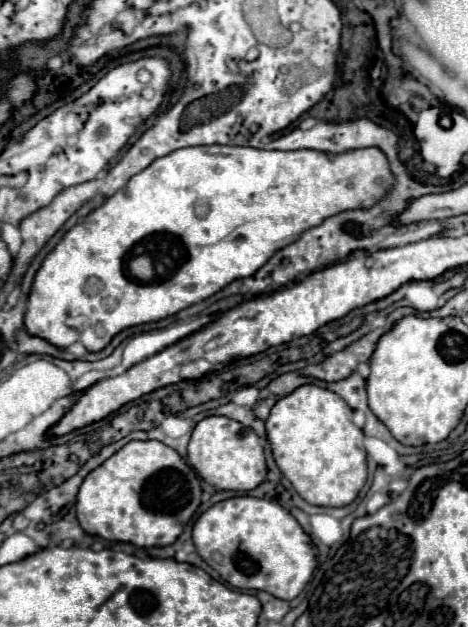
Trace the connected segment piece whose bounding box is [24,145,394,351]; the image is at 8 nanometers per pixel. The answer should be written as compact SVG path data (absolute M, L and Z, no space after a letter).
M204 145L204 147L178 149L166 157L156 159L144 171L134 175L124 189L114 193L102 207L92 211L92 215L88 215L82 223L74 225L62 237L62 241L54 247L54 251L48 253L48 257L42 261L42 267L38 269L38 273L34 277L32 291L28 297L28 311L26 311L26 319L24 319L26 331L30 331L30 335L42 335L42 339L54 343L56 347L70 347L72 343L80 341L88 351L100 351L102 347L106 347L110 343L110 339L118 331L132 327L132 325L160 321L164 317L178 313L180 309L186 309L194 303L208 299L210 295L214 295L216 291L226 287L228 283L254 275L254 271L258 271L258 267L262 267L270 259L270 255L274 255L278 249L296 241L306 229L312 229L312 227L320 225L324 219L338 215L342 211L368 209L374 203L378 203L380 199L384 199L384 195L388 195L392 189L394 189L394 173L390 171L388 157L380 147L352 149L352 151L338 153L334 157L330 157L322 151L316 151L316 149L264 151L264 149L230 147L230 145Z

